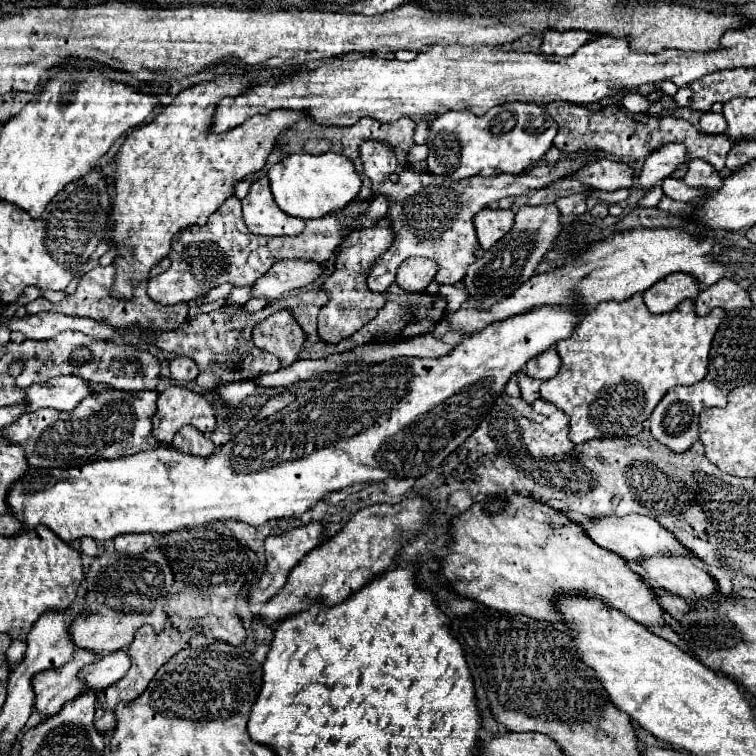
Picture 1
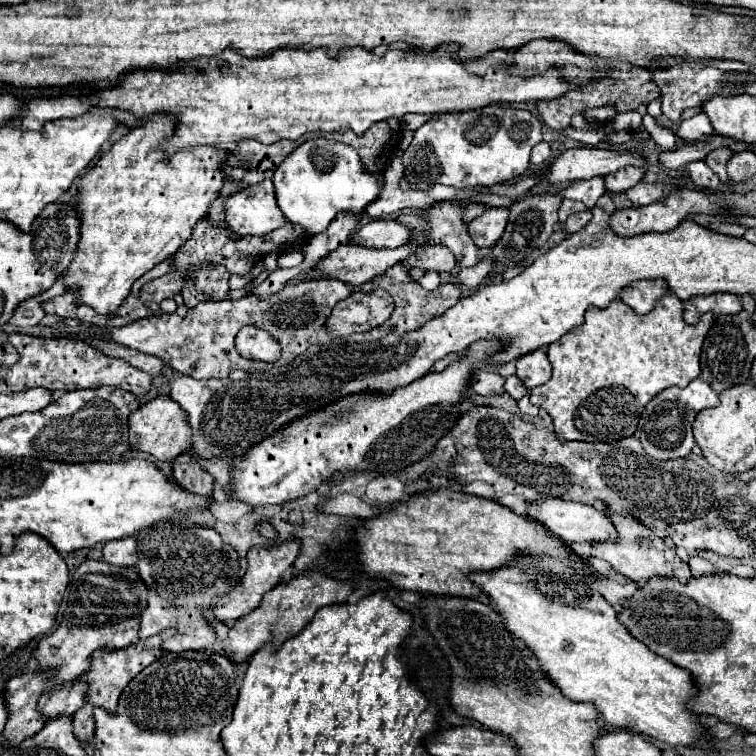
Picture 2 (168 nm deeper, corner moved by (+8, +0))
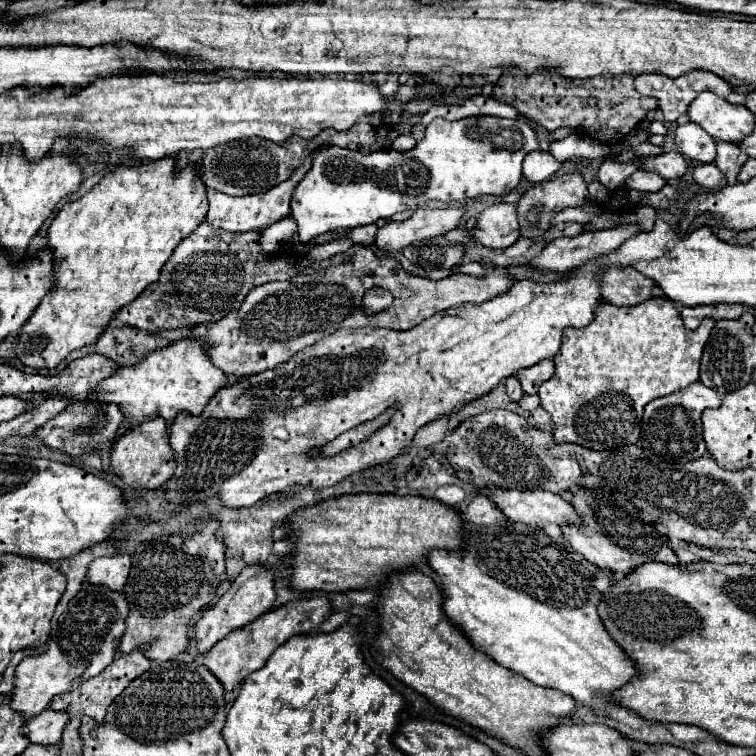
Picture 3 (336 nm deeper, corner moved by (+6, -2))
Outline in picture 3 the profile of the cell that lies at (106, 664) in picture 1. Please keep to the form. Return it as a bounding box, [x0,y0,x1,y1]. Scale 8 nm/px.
[23,709,69,743]

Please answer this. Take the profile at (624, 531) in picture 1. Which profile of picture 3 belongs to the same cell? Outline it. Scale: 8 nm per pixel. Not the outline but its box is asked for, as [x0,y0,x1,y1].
[489,489,581,527]

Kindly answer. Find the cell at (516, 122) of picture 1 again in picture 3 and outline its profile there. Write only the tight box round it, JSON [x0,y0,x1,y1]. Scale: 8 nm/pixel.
[291,115,539,243]

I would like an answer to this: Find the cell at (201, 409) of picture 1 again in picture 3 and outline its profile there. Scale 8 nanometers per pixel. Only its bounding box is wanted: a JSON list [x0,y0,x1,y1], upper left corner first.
[111,419,175,489]

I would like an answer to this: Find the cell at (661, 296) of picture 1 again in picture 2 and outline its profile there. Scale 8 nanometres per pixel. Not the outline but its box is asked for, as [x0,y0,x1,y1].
[619,279,669,313]

